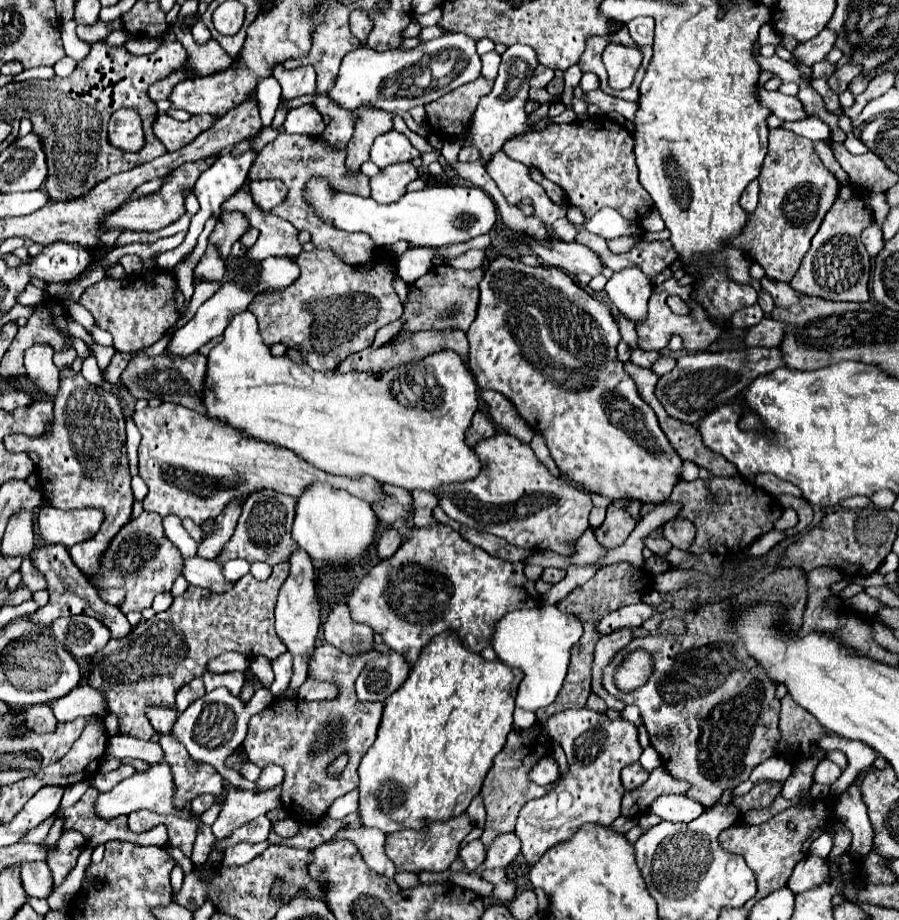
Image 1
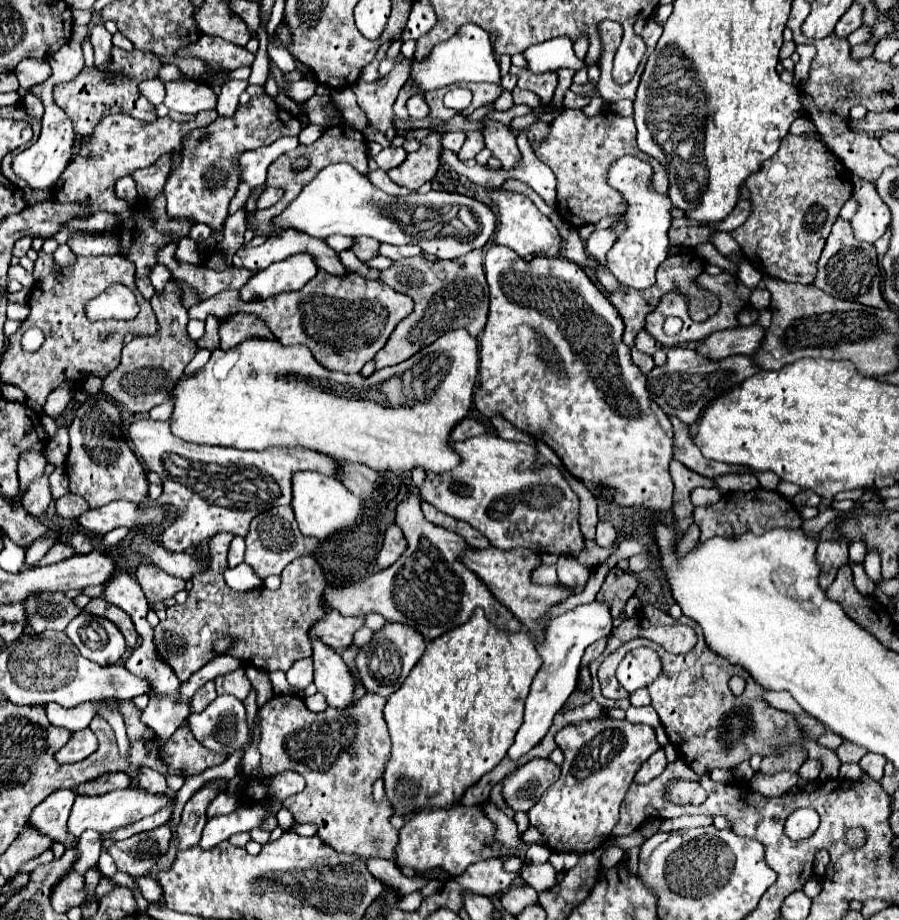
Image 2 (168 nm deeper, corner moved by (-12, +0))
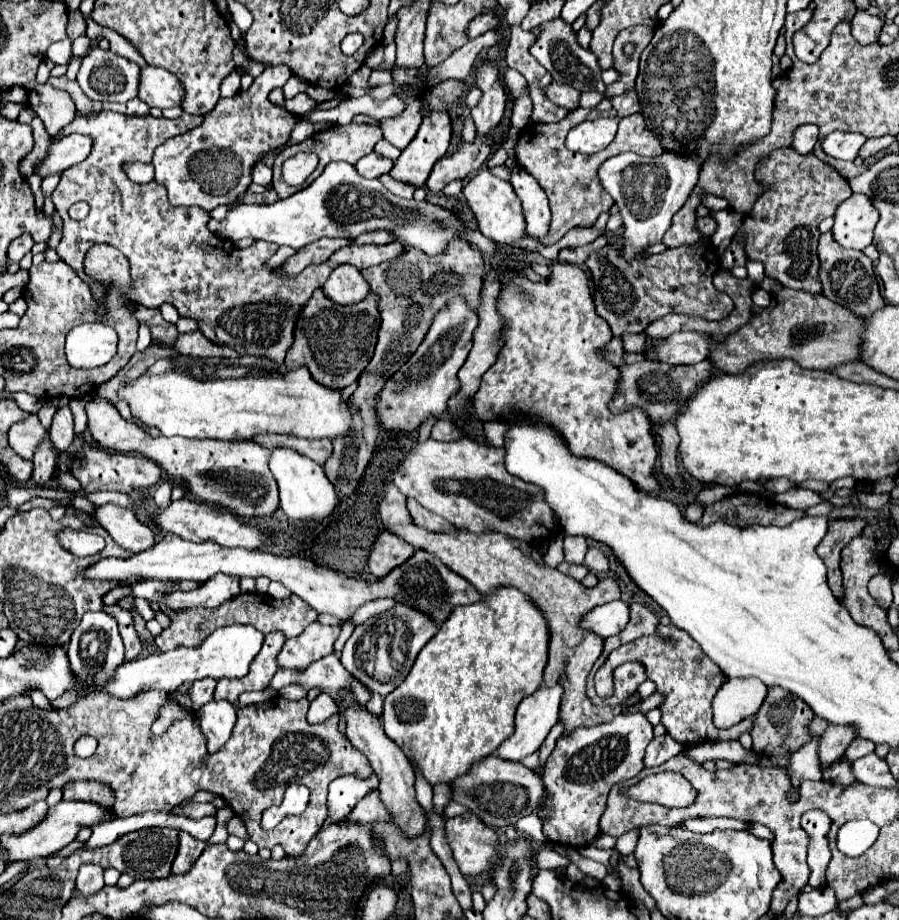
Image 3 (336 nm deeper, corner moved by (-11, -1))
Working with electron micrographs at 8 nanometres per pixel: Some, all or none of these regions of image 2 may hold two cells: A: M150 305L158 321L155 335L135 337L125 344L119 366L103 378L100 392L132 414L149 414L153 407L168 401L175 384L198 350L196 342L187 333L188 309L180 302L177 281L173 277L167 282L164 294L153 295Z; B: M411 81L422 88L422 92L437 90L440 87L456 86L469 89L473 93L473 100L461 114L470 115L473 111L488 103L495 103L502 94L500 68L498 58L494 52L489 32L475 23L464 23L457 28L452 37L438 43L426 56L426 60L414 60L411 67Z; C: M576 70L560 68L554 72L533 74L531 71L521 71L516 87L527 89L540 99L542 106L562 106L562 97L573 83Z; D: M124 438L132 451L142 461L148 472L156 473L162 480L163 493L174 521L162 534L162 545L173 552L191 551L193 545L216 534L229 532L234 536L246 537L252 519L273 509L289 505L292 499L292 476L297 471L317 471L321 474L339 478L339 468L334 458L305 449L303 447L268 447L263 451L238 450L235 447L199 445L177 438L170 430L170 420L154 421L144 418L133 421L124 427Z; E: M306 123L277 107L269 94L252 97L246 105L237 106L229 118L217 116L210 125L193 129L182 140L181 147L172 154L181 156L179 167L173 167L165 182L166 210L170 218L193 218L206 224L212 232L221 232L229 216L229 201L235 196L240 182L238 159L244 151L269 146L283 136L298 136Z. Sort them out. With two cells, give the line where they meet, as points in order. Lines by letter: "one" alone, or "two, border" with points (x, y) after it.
A: one
B: two, border (454, 85), (457, 81), (486, 81), (500, 86)
C: two, border (554, 72), (557, 83), (551, 104)
D: one
E: one

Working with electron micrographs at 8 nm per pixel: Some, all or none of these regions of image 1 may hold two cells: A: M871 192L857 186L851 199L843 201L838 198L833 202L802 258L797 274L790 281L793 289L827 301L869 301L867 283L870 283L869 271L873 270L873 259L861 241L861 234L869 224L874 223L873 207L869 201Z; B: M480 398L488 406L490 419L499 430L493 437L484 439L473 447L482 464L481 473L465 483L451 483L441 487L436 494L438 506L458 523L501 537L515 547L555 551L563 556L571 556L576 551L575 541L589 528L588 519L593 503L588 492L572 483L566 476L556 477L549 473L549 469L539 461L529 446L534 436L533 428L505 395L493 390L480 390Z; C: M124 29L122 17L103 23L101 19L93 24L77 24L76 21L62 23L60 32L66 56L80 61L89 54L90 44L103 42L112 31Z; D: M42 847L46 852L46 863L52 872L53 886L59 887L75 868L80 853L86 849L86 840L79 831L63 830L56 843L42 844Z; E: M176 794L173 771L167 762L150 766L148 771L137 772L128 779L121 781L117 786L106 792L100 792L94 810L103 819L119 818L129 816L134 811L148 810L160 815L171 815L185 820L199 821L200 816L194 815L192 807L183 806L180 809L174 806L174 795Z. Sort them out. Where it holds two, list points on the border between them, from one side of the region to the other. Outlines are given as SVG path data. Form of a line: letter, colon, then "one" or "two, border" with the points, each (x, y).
A: one
B: two, border (499, 429), (513, 434), (528, 444)
C: two, border (77, 24), (74, 29), (76, 36), (89, 44)
D: one
E: one

